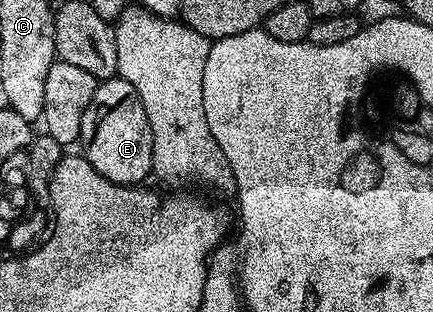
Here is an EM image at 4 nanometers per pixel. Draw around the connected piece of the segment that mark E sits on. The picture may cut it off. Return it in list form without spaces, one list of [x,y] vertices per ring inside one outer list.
[[[116,76],[100,81],[93,100],[89,100],[89,108],[85,108],[85,116],[81,116],[79,142],[83,146],[82,157],[113,184],[139,186],[152,177],[153,132],[141,96],[137,96],[137,88],[129,80]]]

